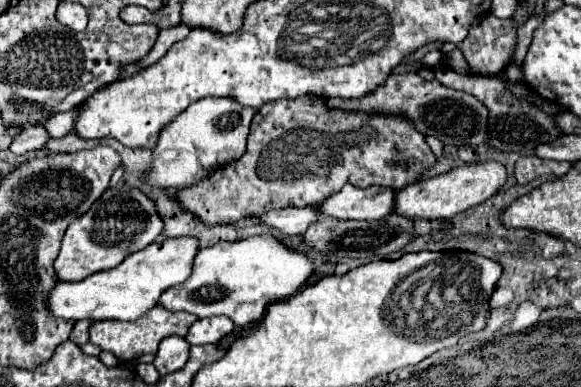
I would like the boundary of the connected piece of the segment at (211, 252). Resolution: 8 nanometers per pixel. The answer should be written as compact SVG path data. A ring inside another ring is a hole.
M270 234L250 236L244 240L236 240L236 242L220 242L216 246L200 250L194 256L192 274L182 284L176 284L176 286L164 290L160 296L160 304L170 312L184 310L184 312L190 312L198 318L226 314L236 326L246 326L246 324L258 322L264 316L268 304L292 296L312 272L314 272L314 264L304 254L286 248L282 242L278 242Z

